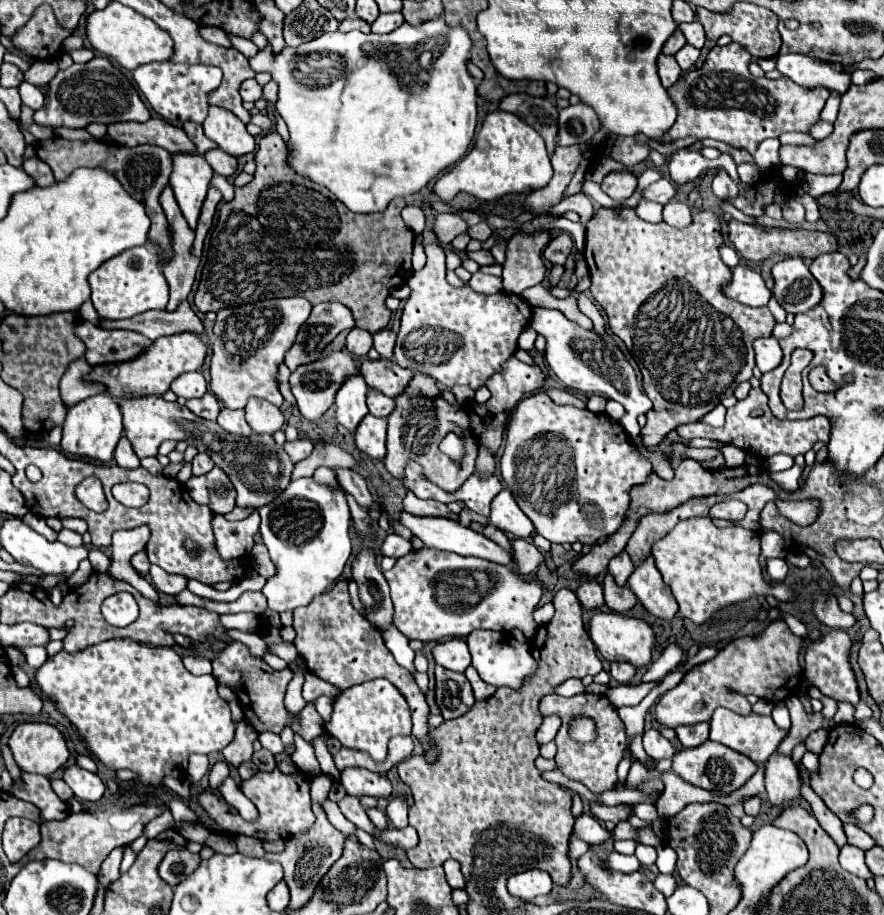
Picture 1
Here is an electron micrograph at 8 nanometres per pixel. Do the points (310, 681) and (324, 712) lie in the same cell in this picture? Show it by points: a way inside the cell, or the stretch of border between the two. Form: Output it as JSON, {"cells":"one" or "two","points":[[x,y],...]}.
{"cells":"two","points":[[314,703],[314,701],[317,698],[319,698],[319,696],[322,695],[327,695],[334,699]]}

